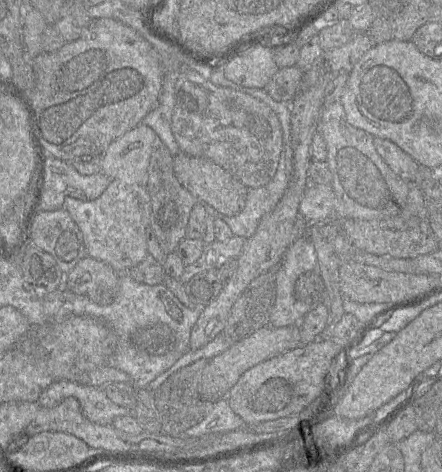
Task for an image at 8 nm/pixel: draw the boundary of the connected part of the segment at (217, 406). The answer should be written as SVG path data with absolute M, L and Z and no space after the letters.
M226 398L213 403L213 408L197 425L189 428L177 438L198 438L207 435L220 435L246 427L244 420L230 407Z

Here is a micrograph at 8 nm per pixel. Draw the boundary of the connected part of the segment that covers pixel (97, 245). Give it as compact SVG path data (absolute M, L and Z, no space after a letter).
M111 180L102 195L92 201L65 197L63 208L82 232L87 255L127 274L148 255L146 230L151 222L151 198L145 185Z

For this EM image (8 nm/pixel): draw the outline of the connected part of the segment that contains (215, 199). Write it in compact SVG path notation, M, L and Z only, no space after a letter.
M179 152L174 156L173 170L180 184L199 202L212 206L217 212L228 217L235 216L243 210L249 188L213 161Z

